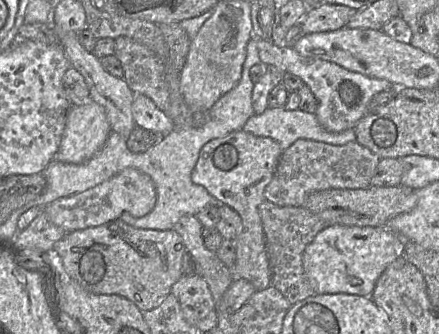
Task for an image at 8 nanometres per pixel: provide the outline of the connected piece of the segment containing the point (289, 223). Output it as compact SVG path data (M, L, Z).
M268 201L259 206L259 214L265 234L271 285L279 290L291 305L316 295L305 275L303 253L327 224L304 207L282 207Z

